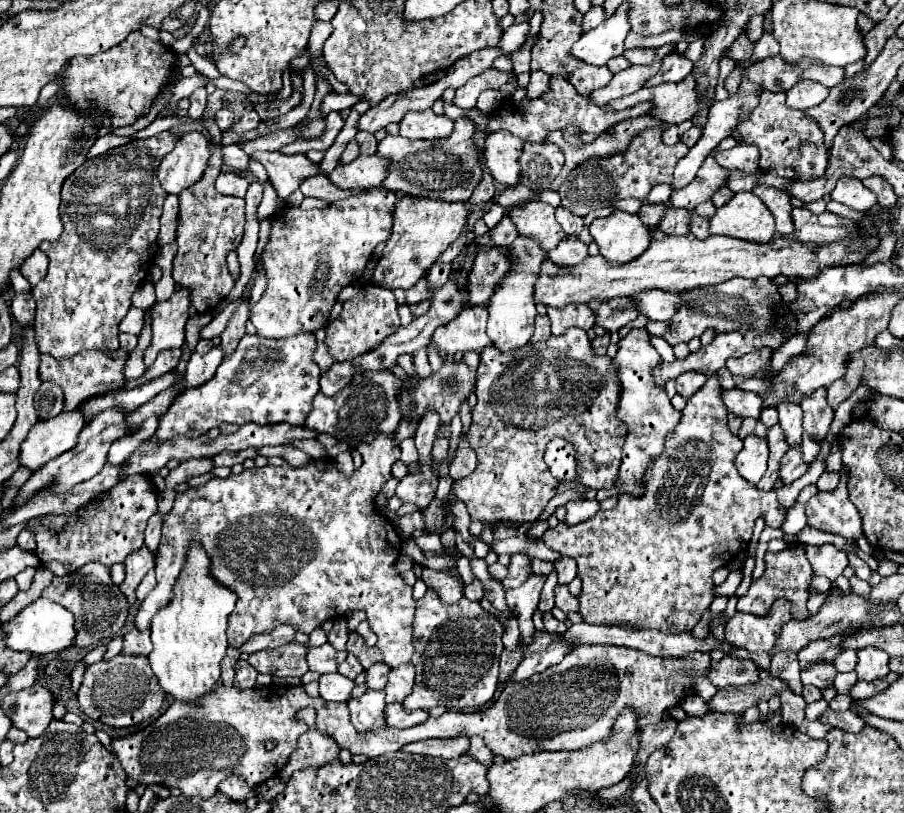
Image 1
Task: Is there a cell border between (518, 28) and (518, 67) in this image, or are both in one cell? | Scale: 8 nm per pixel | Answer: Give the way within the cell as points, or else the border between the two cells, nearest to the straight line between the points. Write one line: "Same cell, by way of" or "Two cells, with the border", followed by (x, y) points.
Two cells, with the border (508, 54), (517, 52), (527, 42)

